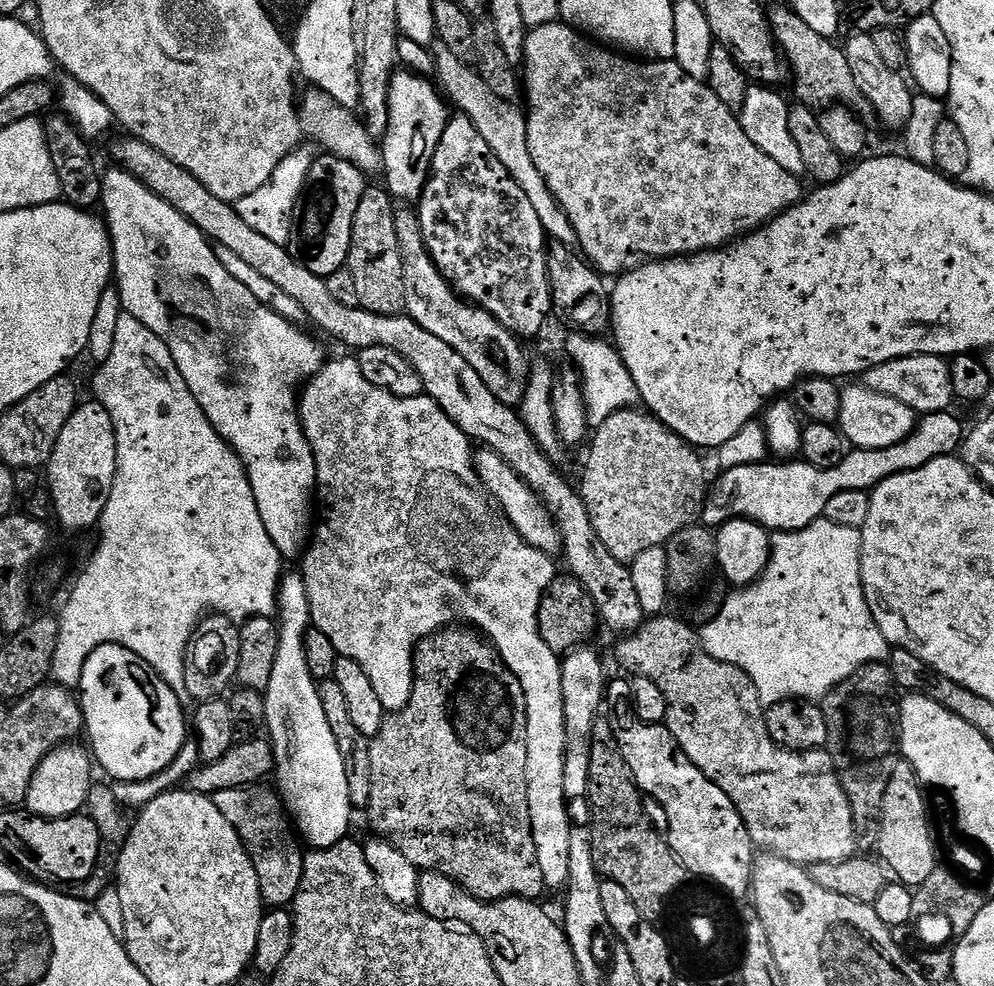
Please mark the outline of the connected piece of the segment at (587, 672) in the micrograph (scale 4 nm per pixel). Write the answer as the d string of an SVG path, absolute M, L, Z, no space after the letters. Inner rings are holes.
M592 646L572 649L563 657L562 698L564 699L564 725L566 726L566 754L564 755L564 791L580 798L587 797L590 782L590 754L592 753L592 731L601 715L600 704L606 700L604 664Z

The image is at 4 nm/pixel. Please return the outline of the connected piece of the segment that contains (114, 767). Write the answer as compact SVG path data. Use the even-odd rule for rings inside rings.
M103 644L86 658L78 689L80 709L84 711L84 732L95 763L104 767L104 772L113 781L138 782L149 780L164 772L178 758L190 740L190 720L184 717L182 697L174 694L162 677L130 650L117 644Z

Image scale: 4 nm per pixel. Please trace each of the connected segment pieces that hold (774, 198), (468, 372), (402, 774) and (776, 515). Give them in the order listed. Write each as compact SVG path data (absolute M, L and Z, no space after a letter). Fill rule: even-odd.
M547 24L531 29L524 43L522 92L526 100L528 96L526 115L530 157L545 178L546 186L550 186L556 201L562 206L566 218L570 218L579 249L592 267L605 277L619 278L650 260L670 260L673 256L692 256L696 252L710 252L713 248L725 247L755 232L775 216L781 216L786 209L799 204L805 195L806 188L800 185L801 177L782 170L774 158L762 154L762 150L758 150L750 138L746 138L746 130L742 130L739 115L731 112L726 102L722 102L722 98L718 98L718 94L714 94L705 81L690 78L690 74L686 74L686 70L682 70L675 59L645 62L640 58L629 58L577 32L568 24Z
M127 134L121 135L121 137L121 140L116 140L112 144L112 156L116 159L115 163L119 167L123 168L125 172L129 172L134 178L138 178L138 182L142 182L152 193L158 194L158 198L170 202L170 206L174 206L174 210L178 210L178 214L182 214L191 224L198 226L200 233L207 236L213 245L231 250L237 258L244 259L251 268L258 270L258 274L263 274L270 282L274 282L274 286L278 286L278 290L290 294L290 298L294 298L294 302L298 302L298 306L302 306L305 317L309 321L313 320L326 335L341 340L346 347L353 348L353 350L370 346L386 346L390 350L402 354L402 358L406 358L422 378L424 392L431 400L438 402L438 406L442 406L446 418L450 418L450 422L459 426L468 435L469 440L500 455L512 467L514 474L518 474L518 478L525 480L540 495L541 502L548 507L550 514L556 520L560 537L564 539L562 556L563 559L568 559L567 571L580 581L582 587L590 594L590 598L594 598L599 619L603 623L605 620L614 631L620 632L619 634L631 633L644 623L646 617L642 602L638 600L638 593L634 590L632 569L618 558L614 558L614 554L610 554L610 550L606 550L602 538L598 538L598 530L594 530L594 522L590 522L586 502L580 496L577 485L573 481L571 484L556 469L559 467L540 449L534 434L530 434L530 430L524 425L519 411L513 405L503 404L501 400L494 398L494 394L490 394L486 382L482 382L482 377L475 372L474 366L470 366L470 362L466 362L466 358L462 358L462 354L458 354L458 350L454 350L454 346L446 346L446 342L442 342L442 338L430 334L430 330L422 330L422 326L418 326L418 322L414 322L407 314L383 316L362 307L342 306L342 303L330 294L325 277L310 274L310 270L306 270L306 266L302 266L302 262L295 260L285 245L270 242L270 238L258 234L258 230L249 226L242 219L242 214L238 214L235 204L227 204L222 198L210 194L210 190L206 190L206 186L202 186L202 182L194 178L189 171L182 170L172 159L166 158L164 154L154 150L154 146Z
M449 626L435 632L433 636L425 636L416 646L416 651L412 654L412 668L416 673L412 679L412 693L410 694L410 702L406 702L406 706L401 712L393 712L385 719L382 730L378 730L376 736L371 737L370 748L370 766L372 767L372 789L370 790L369 804L366 809L368 820L372 823L372 828L379 839L385 840L388 844L398 850L398 854L402 854L406 858L406 862L410 862L414 867L420 869L421 872L437 872L446 878L455 880L463 888L480 900L493 901L505 900L511 896L520 896L524 900L541 899L540 895L546 892L546 885L542 878L542 866L538 866L538 854L534 846L534 834L532 833L532 823L530 822L530 802L528 801L528 719L526 718L526 698L522 694L522 686L518 682L518 678L514 678L514 674L506 666L506 662L500 657L500 653L492 647L491 643L479 631L473 630L468 626Z
M950 410L925 413L917 421L915 430L903 442L896 443L894 446L882 447L880 450L851 449L845 453L842 462L834 467L816 467L803 460L780 460L777 461L778 464L774 464L772 460L767 460L762 463L725 469L720 474L722 476L717 481L715 479L709 489L700 519L701 525L715 530L730 520L745 519L754 521L770 532L778 534L805 529L806 526L823 517L827 503L834 498L834 495L840 494L842 490L868 492L885 481L886 478L893 477L894 474L920 469L936 457L955 455L963 445L966 428L963 428L961 422L953 414L954 412Z

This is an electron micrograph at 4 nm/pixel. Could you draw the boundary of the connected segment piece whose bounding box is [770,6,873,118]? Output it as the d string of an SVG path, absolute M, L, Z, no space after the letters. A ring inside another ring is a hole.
M788 6L771 9L770 23L781 53L790 61L790 80L791 83L796 83L795 99L799 103L813 110L847 105L861 117L873 115L870 102L858 90L858 82L854 82L854 73L850 71L850 62L846 62L843 47L839 43L836 45L835 39L817 34Z

